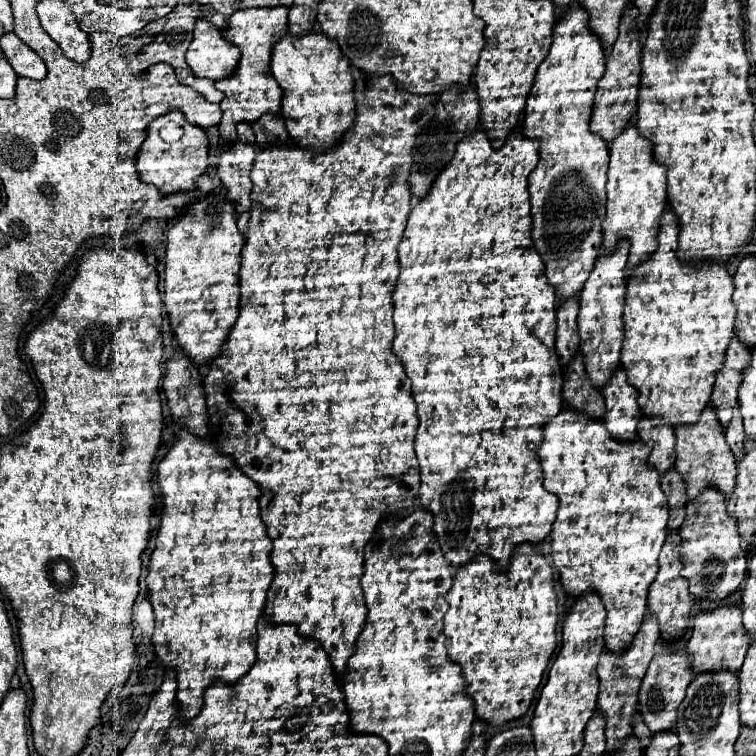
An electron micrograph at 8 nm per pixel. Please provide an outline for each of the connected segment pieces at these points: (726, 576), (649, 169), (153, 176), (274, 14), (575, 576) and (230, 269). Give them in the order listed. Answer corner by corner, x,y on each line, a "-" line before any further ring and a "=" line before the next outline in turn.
708,487
698,497
688,501
686,517
680,527
682,537
682,577
690,579
690,593
708,601
724,599
728,593
736,591
746,575
746,551
742,549
742,539
736,521
728,517
724,493
716,487
=
630,123
620,135
612,141
610,149
610,169
608,169
608,201
606,201
606,219
602,223
604,233
604,249
612,249
618,239
626,237
630,241
628,269
626,279
632,275
632,267
636,267
646,255
656,249
656,233
660,215
666,207
666,171
668,167
658,163
652,153
652,143
644,139
640,131
=
180,111
156,117
156,121
152,121
148,127
146,141
136,155
136,169
140,179
156,185
164,195
194,189
194,179
206,173
208,165
208,137
204,129
188,125
188,121
184,121
184,113
=
272,7
272,9
238,9
232,17
228,17
228,27
220,29
224,39
240,49
240,61
230,77
218,79
216,89
224,93
224,99
220,101
222,109
222,139
234,141
236,133
234,127
240,121
256,121
264,113
280,113
282,103
282,89
276,83
276,79
270,75
270,53
272,53
272,41
276,41
288,27
288,7
=
562,409
542,429
542,443
534,447
544,469
544,487
560,501
552,527
552,559
570,595
594,589
606,607
604,639
612,651
622,651
636,635
648,611
648,587
658,571
658,553
668,533
668,501
660,487
660,473
648,465
648,445
640,439
616,441
602,421
592,421
576,409
=
208,193
186,207
168,231
164,307
182,351
198,365
222,351
222,343
238,317
238,271
246,237
238,231
236,219
232,201
220,193

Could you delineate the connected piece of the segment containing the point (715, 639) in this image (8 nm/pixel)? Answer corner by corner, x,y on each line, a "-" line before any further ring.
722,605
716,609
708,609
708,611
698,611
694,615
694,629
686,645
686,649
694,655
692,659
694,673
710,671
710,669
714,671
716,669
730,669
730,671
740,669
746,657
746,649
750,645
750,635
748,631
744,631
744,625
742,625
742,611
744,609
740,605

